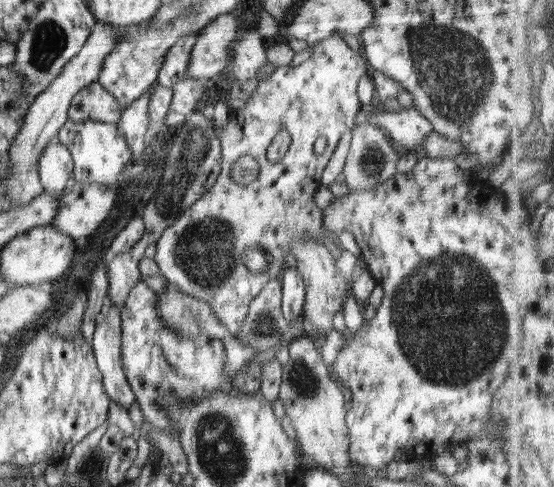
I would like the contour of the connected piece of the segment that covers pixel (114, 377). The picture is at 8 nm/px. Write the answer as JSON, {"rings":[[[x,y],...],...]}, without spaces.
{"rings":[[[107,302],[110,308],[102,324],[98,324],[91,342],[95,359],[103,374],[104,391],[110,401],[127,411],[134,404],[135,395],[121,367],[122,310]]]}

